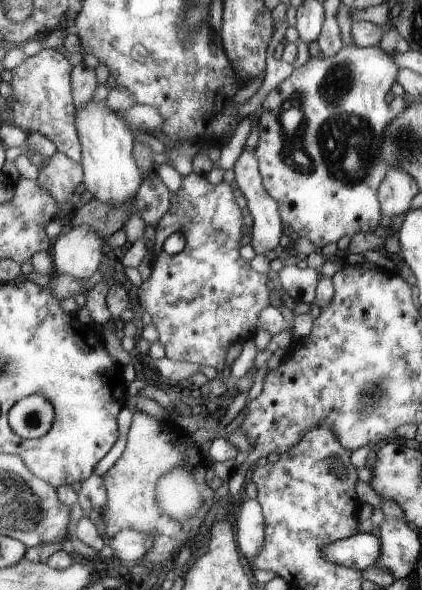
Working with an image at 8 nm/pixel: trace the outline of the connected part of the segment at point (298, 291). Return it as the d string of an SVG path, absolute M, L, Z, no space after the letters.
M305 265L304 267L285 267L279 271L278 282L283 290L296 301L297 304L309 304L314 301L316 285L321 274L316 269Z

